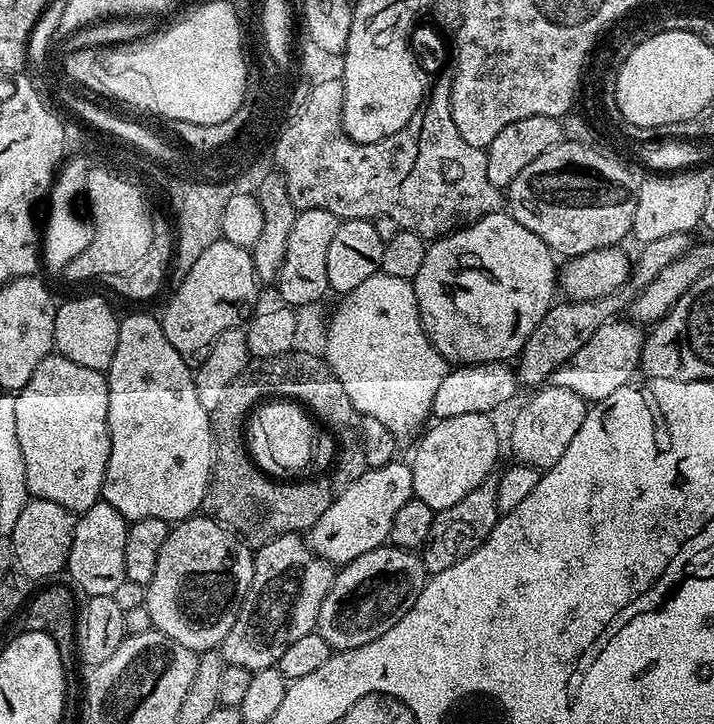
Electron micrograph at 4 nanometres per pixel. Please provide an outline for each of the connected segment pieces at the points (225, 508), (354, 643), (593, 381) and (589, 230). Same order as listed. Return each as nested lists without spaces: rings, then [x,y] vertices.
[[[293,350],[282,354],[281,356],[271,356],[265,360],[256,360],[249,363],[246,371],[236,379],[233,384],[226,386],[226,394],[220,399],[218,406],[210,413],[212,418],[212,441],[216,447],[216,455],[212,458],[212,481],[208,484],[208,489],[204,495],[203,511],[211,516],[213,520],[220,521],[226,528],[232,529],[237,536],[245,541],[263,542],[272,540],[276,536],[284,536],[288,532],[297,534],[307,533],[316,521],[317,513],[315,511],[304,513],[300,509],[300,503],[303,502],[304,488],[300,484],[284,484],[288,482],[277,482],[268,473],[259,468],[252,472],[256,465],[252,459],[252,453],[246,447],[245,424],[246,417],[253,411],[254,406],[259,405],[265,398],[300,398],[304,396],[303,403],[317,404],[324,408],[324,416],[332,424],[337,424],[340,429],[335,429],[334,435],[338,441],[336,458],[334,461],[334,473],[336,472],[336,492],[348,489],[362,474],[368,472],[369,466],[366,462],[366,450],[360,441],[360,421],[362,419],[360,411],[350,402],[346,394],[346,389],[342,387],[342,382],[338,382],[336,375],[332,373],[332,367],[326,363],[319,355],[312,352],[300,352]]]
[[[381,546],[362,554],[362,558],[354,558],[343,565],[333,575],[332,585],[322,602],[322,610],[318,610],[316,631],[336,652],[345,652],[358,646],[366,646],[366,642],[374,642],[374,638],[382,638],[398,618],[402,618],[418,602],[418,594],[422,594],[426,573],[423,559],[415,551],[395,546]]]
[[[613,318],[594,330],[594,338],[574,354],[566,363],[554,370],[550,377],[550,384],[562,386],[566,390],[574,390],[574,394],[583,400],[595,402],[602,398],[610,398],[614,390],[633,383],[640,366],[640,355],[644,345],[645,329],[631,319]]]
[[[567,142],[555,144],[546,154],[534,158],[506,189],[510,215],[564,258],[619,245],[620,239],[632,231],[637,177],[632,177],[622,161],[615,160],[620,158],[594,149]]]

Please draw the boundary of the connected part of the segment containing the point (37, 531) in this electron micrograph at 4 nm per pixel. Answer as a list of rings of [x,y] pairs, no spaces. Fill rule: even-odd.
[[[29,499],[26,510],[22,510],[10,537],[14,554],[18,558],[18,566],[29,581],[44,579],[47,581],[49,578],[59,577],[56,575],[67,569],[70,542],[74,542],[76,522],[77,517],[73,512],[66,510],[66,506],[58,506],[58,502]],[[47,576],[52,577],[47,578]]]

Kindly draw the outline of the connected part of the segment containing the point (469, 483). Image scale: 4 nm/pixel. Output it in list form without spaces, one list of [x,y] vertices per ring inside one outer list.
[[[487,412],[458,414],[458,418],[436,420],[433,428],[429,427],[419,437],[420,445],[410,457],[414,474],[412,495],[415,499],[426,502],[433,513],[441,512],[454,506],[454,502],[462,502],[470,490],[491,477],[488,475],[500,456],[500,432],[492,419]]]

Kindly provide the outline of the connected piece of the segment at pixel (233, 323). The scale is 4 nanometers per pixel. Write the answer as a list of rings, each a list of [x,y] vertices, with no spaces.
[[[221,238],[206,246],[206,250],[202,250],[192,259],[188,273],[179,278],[175,288],[176,293],[169,298],[168,305],[164,308],[164,316],[162,315],[164,333],[170,346],[174,346],[178,354],[182,354],[185,358],[193,358],[192,356],[199,357],[201,353],[211,348],[218,334],[222,334],[222,330],[247,325],[257,311],[256,303],[260,300],[262,284],[256,273],[251,251],[242,246],[234,246],[234,242]]]

